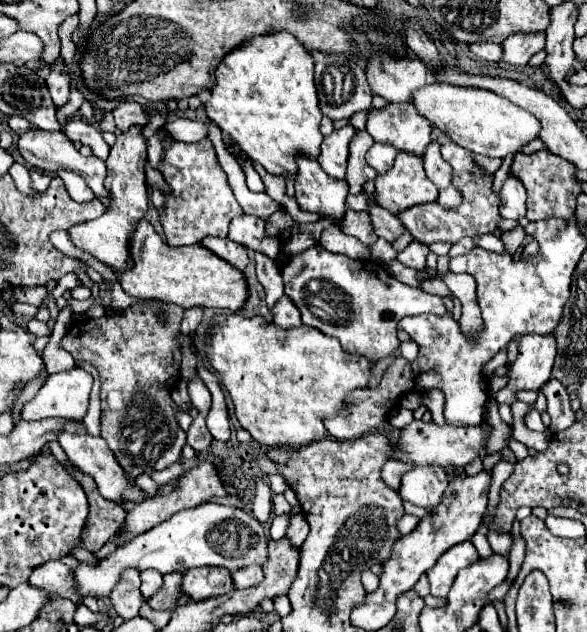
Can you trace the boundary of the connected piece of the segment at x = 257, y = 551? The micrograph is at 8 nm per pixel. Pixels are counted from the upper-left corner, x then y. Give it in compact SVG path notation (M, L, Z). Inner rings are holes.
M206 502L198 508L182 510L174 514L170 520L158 524L156 528L142 532L140 536L132 538L122 548L118 548L114 554L110 554L106 560L100 560L98 566L88 566L80 562L80 566L74 570L74 576L82 596L98 598L108 596L112 592L112 588L120 580L120 574L126 568L136 568L140 572L146 568L154 568L160 574L182 574L188 568L198 566L222 566L230 572L236 572L238 568L244 568L248 564L264 564L266 558L268 540L262 524L252 514L240 508Z

